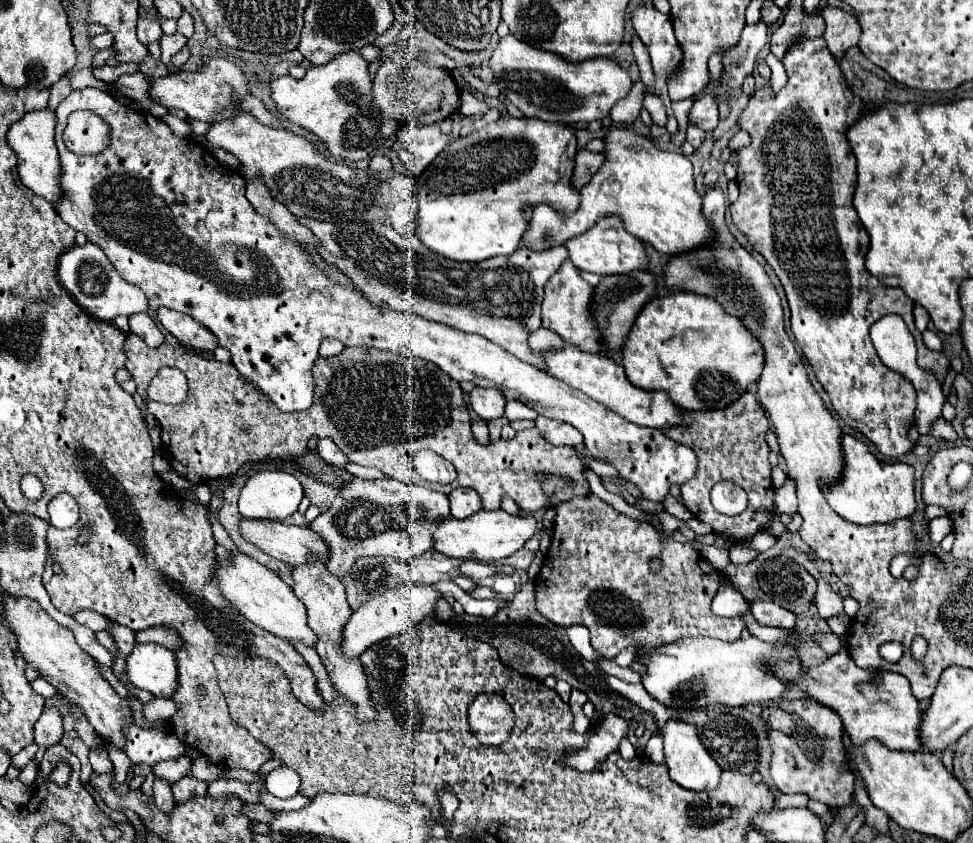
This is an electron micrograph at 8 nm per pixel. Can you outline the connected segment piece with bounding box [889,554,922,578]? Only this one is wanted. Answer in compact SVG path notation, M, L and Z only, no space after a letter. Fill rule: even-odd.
M899 554L892 559L889 570L894 577L898 578L903 575L905 568L910 565L920 565L921 562L921 557L912 558L907 554Z

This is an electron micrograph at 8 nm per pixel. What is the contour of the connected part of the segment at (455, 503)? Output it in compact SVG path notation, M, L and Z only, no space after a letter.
M454 489L448 495L448 501L450 501L450 513L456 519L470 517L478 509L482 509L482 501L480 501L478 493L474 493L474 489Z

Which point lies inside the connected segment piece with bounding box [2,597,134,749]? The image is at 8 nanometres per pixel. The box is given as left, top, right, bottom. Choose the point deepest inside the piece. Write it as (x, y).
(45, 644)

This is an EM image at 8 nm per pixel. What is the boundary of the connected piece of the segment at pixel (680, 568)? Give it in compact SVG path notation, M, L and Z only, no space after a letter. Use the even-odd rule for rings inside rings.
M588 495L574 497L558 505L548 559L536 579L536 607L556 625L568 627L580 623L588 627L592 647L606 657L616 657L634 641L640 643L642 651L650 651L680 637L714 637L722 641L736 641L744 629L742 619L720 619L710 609L718 585L720 573L710 567L710 563L692 547L674 539L666 539L662 543L652 523L622 515L600 497ZM652 559L662 561L662 569L658 573L650 569Z

